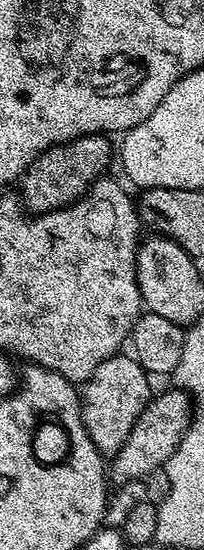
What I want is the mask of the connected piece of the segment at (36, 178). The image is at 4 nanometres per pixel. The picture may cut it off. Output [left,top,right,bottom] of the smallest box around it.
[19,133,115,215]

